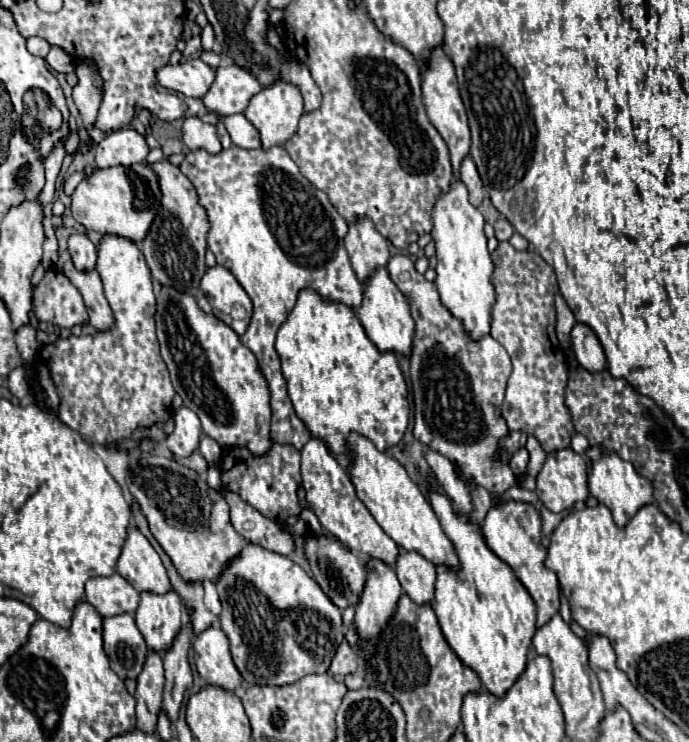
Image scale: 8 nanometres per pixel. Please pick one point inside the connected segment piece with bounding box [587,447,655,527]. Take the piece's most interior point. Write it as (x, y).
(613, 481)

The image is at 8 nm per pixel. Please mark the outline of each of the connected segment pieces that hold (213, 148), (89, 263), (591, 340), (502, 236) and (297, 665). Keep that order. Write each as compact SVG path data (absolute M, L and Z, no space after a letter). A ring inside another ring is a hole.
M185 117L181 131L183 131L183 145L189 151L205 149L209 153L219 153L223 149L217 135L217 127L203 123L197 117Z
M75 233L69 237L69 253L77 269L89 271L95 267L97 261L97 247L81 233Z
M577 323L571 331L571 341L573 341L575 359L579 361L579 365L583 369L587 369L589 373L599 373L599 371L607 369L607 359L605 359L603 347L591 327Z
M499 219L495 225L495 237L499 239L499 241L509 241L509 237L513 235L513 225L507 221L507 219Z
M247 543L241 555L233 559L227 571L221 575L217 593L223 603L223 613L219 617L221 629L229 637L235 667L249 685L293 685L309 673L329 671L329 661L333 659L337 645L341 645L345 637L341 611L327 599L321 587L291 559L279 553L271 553L259 545Z

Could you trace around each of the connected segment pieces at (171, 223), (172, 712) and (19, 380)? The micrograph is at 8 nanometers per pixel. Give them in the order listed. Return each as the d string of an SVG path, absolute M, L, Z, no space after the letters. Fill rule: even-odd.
M159 161L151 165L151 169L159 177L159 187L163 193L161 209L149 229L149 235L139 243L141 253L147 259L153 279L159 285L173 287L179 293L195 293L199 291L201 277L205 275L205 251L207 251L207 235L209 235L209 215L205 207L199 203L197 191L191 181L179 171L179 167L169 161Z
M185 617L185 623L177 635L177 639L173 641L173 647L163 655L163 665L165 665L165 695L163 695L163 711L167 713L169 721L175 721L177 719L177 713L179 713L179 707L183 703L183 697L187 693L187 689L193 685L193 677L191 677L191 667L189 667L189 661L187 661L187 649L189 649L189 637L193 635L193 629L189 627L187 623L187 617Z
M19 365L17 369L13 369L13 373L9 373L9 381L7 387L11 391L11 395L15 395L17 399L25 399L29 393L29 383L27 383L27 373L25 373L25 365Z

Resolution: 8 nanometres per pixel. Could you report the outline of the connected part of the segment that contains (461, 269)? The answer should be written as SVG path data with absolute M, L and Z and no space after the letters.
M453 181L451 189L441 195L433 209L433 231L431 237L437 247L437 287L441 303L461 321L461 327L469 337L479 341L489 335L493 301L497 299L491 277L493 259L487 251L487 237L483 233L483 215L469 203L467 189L461 181Z

